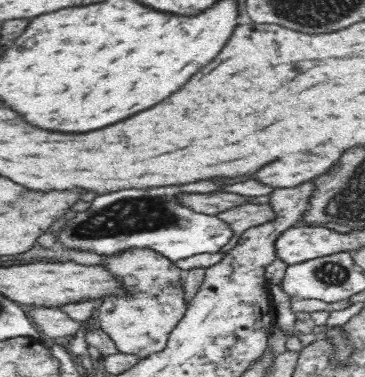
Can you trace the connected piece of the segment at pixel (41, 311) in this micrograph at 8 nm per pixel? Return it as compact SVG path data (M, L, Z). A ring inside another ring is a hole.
M34 306L27 313L32 316L32 320L38 326L39 332L44 333L45 338L41 340L74 336L81 328L80 320L70 318L59 307Z

